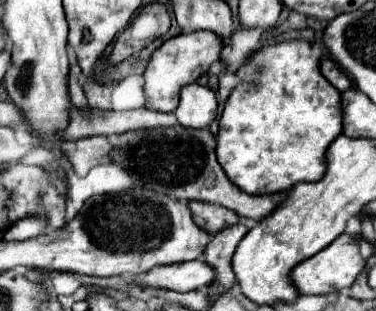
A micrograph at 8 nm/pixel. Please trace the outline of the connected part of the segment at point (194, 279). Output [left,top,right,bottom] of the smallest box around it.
[135,258,215,292]

